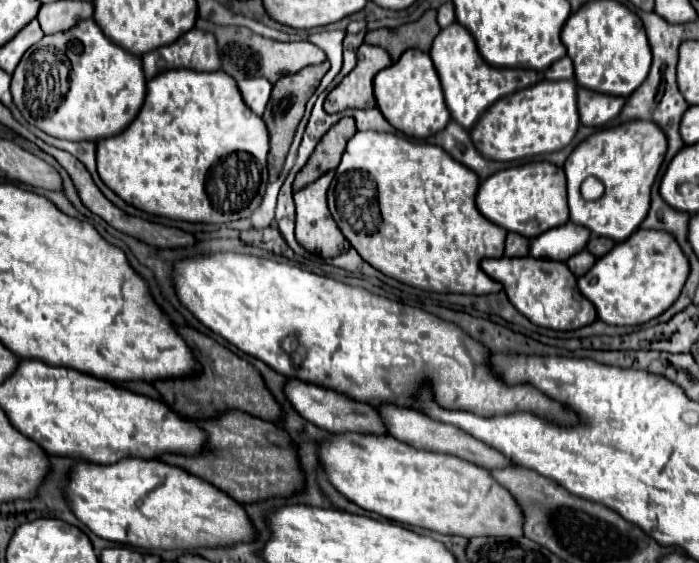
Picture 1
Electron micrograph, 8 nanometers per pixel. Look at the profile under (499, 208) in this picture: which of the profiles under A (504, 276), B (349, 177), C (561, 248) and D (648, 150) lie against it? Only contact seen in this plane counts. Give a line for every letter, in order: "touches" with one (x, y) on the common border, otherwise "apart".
A: apart
B: touches (483, 214)
C: touches (549, 229)
D: touches (566, 193)

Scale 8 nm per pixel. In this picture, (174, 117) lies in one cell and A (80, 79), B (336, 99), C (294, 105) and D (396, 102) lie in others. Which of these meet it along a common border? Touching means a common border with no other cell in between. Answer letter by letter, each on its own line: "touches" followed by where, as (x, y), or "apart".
A: touches (133, 118)
B: apart
C: touches (268, 147)
D: apart

